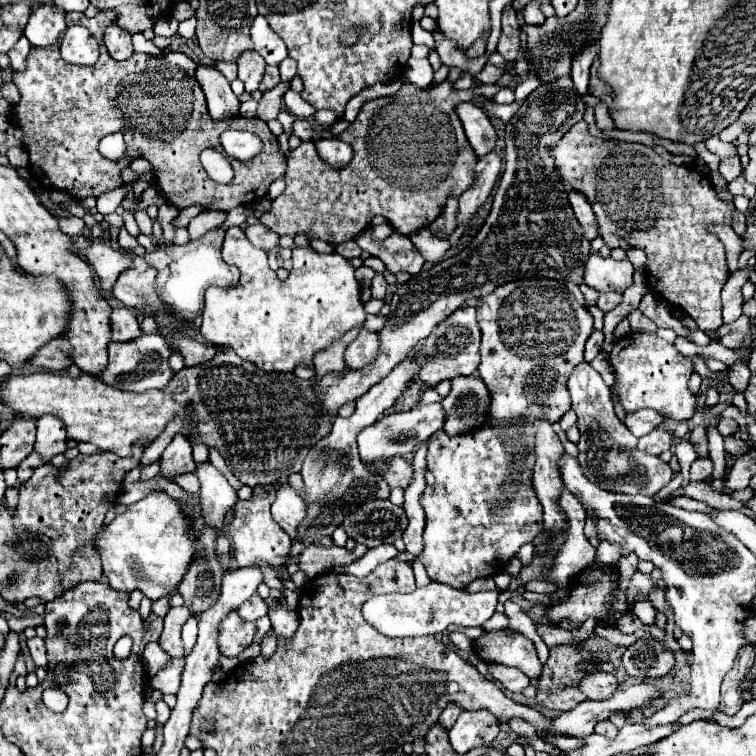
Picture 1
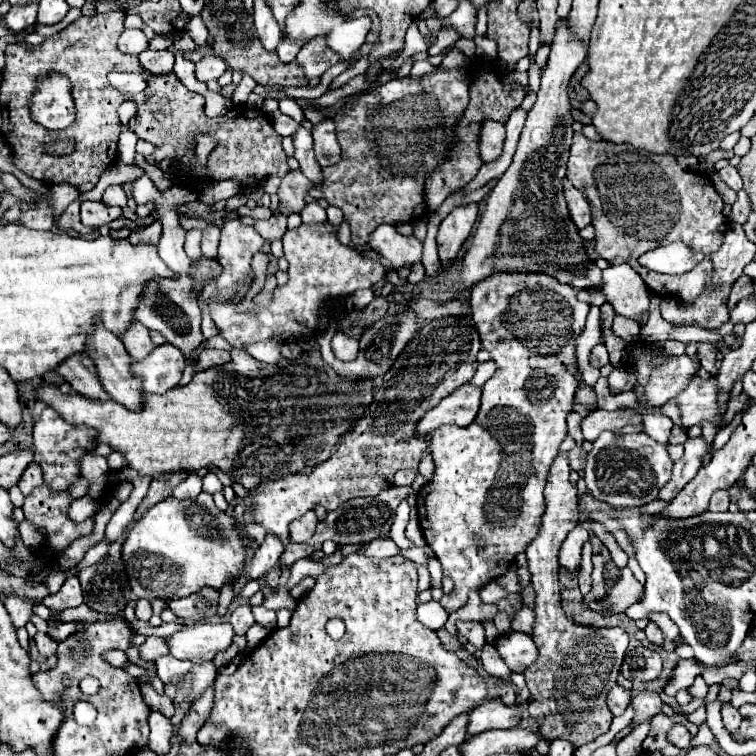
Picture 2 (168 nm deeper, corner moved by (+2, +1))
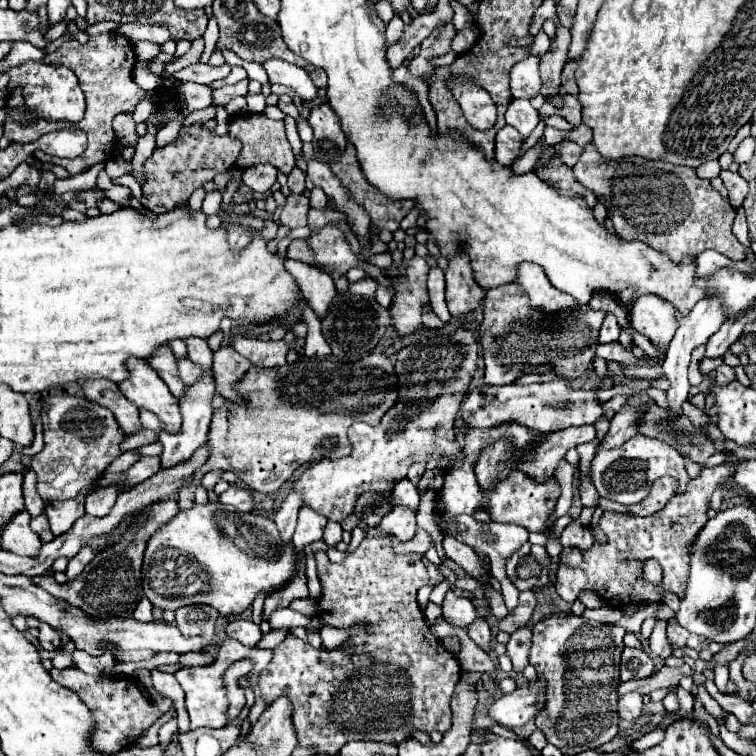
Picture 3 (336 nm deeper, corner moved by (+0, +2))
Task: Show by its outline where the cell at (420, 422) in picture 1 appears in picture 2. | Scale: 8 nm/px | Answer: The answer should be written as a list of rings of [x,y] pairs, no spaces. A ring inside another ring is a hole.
[[[465,384],[445,400],[441,400],[433,410],[429,410],[419,420],[417,434],[431,434],[433,430],[445,424],[469,426],[471,420],[477,416],[479,406],[481,406],[481,388]]]

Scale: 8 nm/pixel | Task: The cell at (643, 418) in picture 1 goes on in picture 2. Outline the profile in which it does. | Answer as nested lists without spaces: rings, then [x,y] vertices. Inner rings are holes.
[[[631,408],[615,410],[615,412],[593,410],[589,416],[583,418],[581,432],[583,432],[583,438],[587,442],[595,442],[603,430],[619,430],[619,428],[625,428],[625,426],[635,426],[641,420],[643,418],[637,416]]]

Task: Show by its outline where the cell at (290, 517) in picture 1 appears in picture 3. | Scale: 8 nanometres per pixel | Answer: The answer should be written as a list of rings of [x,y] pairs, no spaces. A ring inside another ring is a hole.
[[[301,507],[297,527],[295,527],[295,533],[293,533],[293,547],[299,551],[305,545],[323,539],[325,523],[327,523],[327,519],[323,515],[311,511],[309,507]]]

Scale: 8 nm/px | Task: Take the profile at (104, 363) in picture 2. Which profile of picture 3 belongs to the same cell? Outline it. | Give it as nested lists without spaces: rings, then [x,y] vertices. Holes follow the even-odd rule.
[[[127,359],[125,367],[129,375],[117,383],[119,391],[137,405],[137,409],[153,411],[161,419],[165,431],[175,431],[175,427],[179,427],[177,399],[171,395],[155,369],[151,369],[143,359]]]

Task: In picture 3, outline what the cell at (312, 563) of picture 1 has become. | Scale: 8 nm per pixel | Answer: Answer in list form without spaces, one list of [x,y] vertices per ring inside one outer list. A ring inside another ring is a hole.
[[[417,529],[417,535],[411,539],[411,541],[399,541],[393,533],[389,535],[391,539],[393,539],[393,551],[399,555],[405,555],[405,553],[425,553],[431,545],[433,545],[433,541],[431,541],[431,537],[423,531],[423,529]]]

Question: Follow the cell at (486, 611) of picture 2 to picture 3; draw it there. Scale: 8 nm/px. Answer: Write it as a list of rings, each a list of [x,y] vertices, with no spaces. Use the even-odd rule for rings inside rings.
[[[477,617],[469,627],[469,637],[485,651],[491,649],[491,631],[489,631],[489,623],[483,619],[483,617]]]

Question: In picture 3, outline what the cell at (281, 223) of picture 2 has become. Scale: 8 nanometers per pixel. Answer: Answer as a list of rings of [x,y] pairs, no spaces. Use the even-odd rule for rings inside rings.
[[[289,195],[279,215],[279,223],[289,229],[307,227],[307,211],[309,211],[309,199],[305,195]]]

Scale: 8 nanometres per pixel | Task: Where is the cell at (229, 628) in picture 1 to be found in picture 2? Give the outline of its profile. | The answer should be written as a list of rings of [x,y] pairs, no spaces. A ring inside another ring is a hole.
[[[203,622],[185,626],[183,630],[165,638],[165,642],[169,642],[169,654],[197,664],[213,660],[217,652],[227,650],[233,636],[235,634],[229,622],[217,622],[217,624]]]

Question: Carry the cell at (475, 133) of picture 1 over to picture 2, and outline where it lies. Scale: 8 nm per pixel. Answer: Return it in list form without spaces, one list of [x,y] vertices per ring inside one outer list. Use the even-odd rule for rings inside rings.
[[[485,120],[485,124],[481,126],[481,140],[479,140],[481,158],[485,162],[497,160],[501,156],[503,142],[505,142],[505,126],[493,120]]]

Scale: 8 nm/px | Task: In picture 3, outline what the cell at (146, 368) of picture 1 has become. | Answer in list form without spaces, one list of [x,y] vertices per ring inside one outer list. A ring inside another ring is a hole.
[[[187,357],[185,359],[177,359],[177,371],[179,371],[179,379],[185,385],[191,385],[197,377],[199,377],[199,367],[195,367]]]

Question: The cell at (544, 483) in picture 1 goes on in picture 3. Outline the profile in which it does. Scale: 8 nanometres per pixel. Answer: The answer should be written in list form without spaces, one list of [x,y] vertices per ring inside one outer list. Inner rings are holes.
[[[553,607],[549,615],[537,621],[533,627],[533,647],[529,655],[529,663],[537,669],[541,681],[545,681],[545,705],[535,717],[535,725],[545,733],[547,741],[559,747],[565,755],[577,755],[587,749],[595,749],[611,741],[619,733],[619,715],[617,715],[617,685],[619,681],[619,663],[623,651],[625,629],[609,623],[589,621],[583,615],[565,615],[559,607]]]

